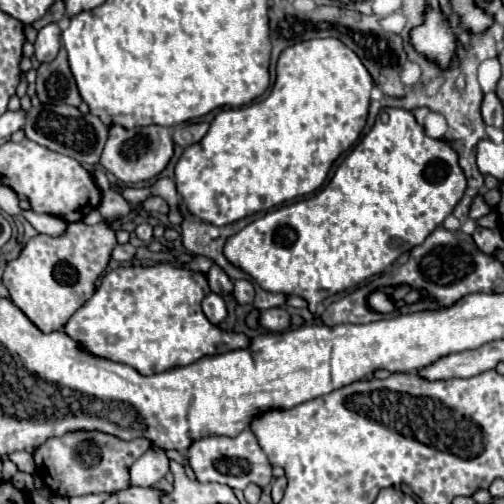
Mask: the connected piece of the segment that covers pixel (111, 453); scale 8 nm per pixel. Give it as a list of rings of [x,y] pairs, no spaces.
[[[76,430],[62,438],[50,438],[34,452],[36,474],[58,496],[84,496],[84,494],[112,494],[130,486],[130,466],[152,446],[148,438],[134,438],[122,442],[112,434],[98,430]]]

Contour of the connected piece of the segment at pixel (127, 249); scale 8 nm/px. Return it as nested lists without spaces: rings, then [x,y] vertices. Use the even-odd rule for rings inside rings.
[[[118,244],[112,252],[112,258],[118,262],[130,262],[134,258],[134,254],[136,254],[136,248],[132,244],[124,244],[124,246]]]

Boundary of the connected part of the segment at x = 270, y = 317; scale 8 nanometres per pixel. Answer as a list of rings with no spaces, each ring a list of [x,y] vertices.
[[[270,308],[260,314],[260,324],[270,332],[282,332],[290,328],[290,314],[284,308]]]

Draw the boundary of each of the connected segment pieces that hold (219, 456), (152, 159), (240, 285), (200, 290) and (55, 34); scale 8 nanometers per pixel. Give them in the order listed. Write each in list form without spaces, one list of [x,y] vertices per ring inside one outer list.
[[[244,430],[234,438],[226,438],[226,436],[202,438],[190,446],[188,458],[200,482],[218,482],[240,490],[244,490],[248,484],[258,484],[260,488],[264,488],[272,482],[272,466],[266,454],[262,452],[256,436],[250,430]]]
[[[112,126],[100,164],[108,172],[112,172],[120,182],[136,184],[158,176],[166,168],[168,160],[172,158],[172,148],[174,142],[166,126],[142,126],[142,128],[138,126],[134,130],[126,130],[124,126]]]
[[[238,280],[234,282],[234,298],[238,304],[250,304],[254,300],[254,286],[250,280]]]
[[[158,264],[158,266],[146,266],[146,268],[120,266],[104,276],[102,286],[80,310],[74,312],[74,316],[64,326],[64,330],[70,338],[78,340],[88,352],[112,362],[128,364],[144,376],[188,366],[190,362],[196,362],[202,356],[226,354],[226,350],[240,350],[250,346],[250,338],[246,334],[226,332],[204,316],[200,302],[208,292],[210,292],[208,282],[200,272],[176,268],[172,264]]]
[[[48,24],[38,32],[36,42],[36,58],[40,62],[52,62],[60,50],[60,26],[58,24]]]

